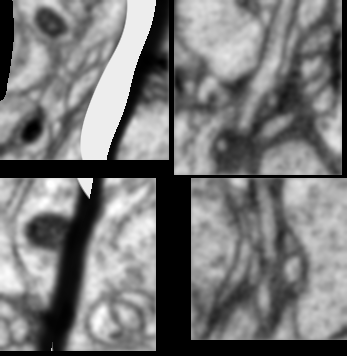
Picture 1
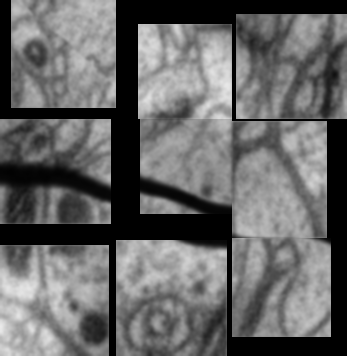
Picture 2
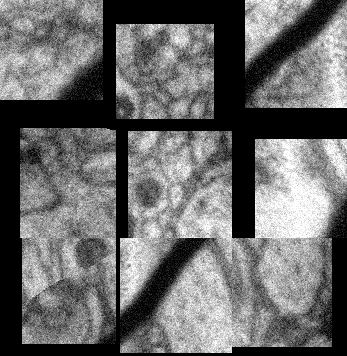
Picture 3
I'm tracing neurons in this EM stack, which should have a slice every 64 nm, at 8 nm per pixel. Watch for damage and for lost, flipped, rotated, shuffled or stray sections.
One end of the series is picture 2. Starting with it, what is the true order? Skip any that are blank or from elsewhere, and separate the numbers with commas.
2, 1, 3

